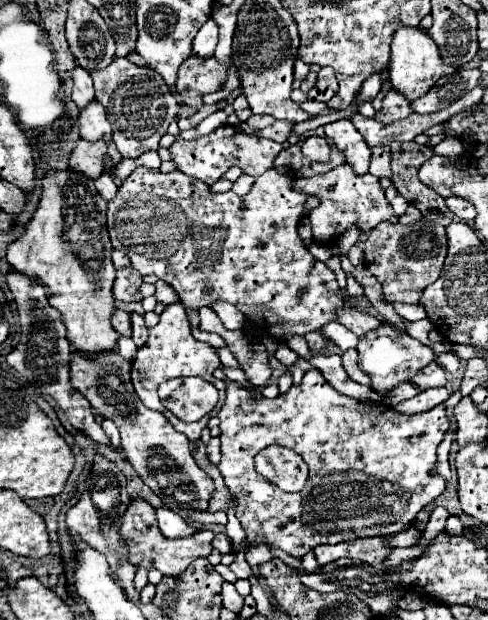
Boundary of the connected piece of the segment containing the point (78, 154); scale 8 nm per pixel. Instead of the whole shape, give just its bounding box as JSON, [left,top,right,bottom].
[69,139,105,179]

